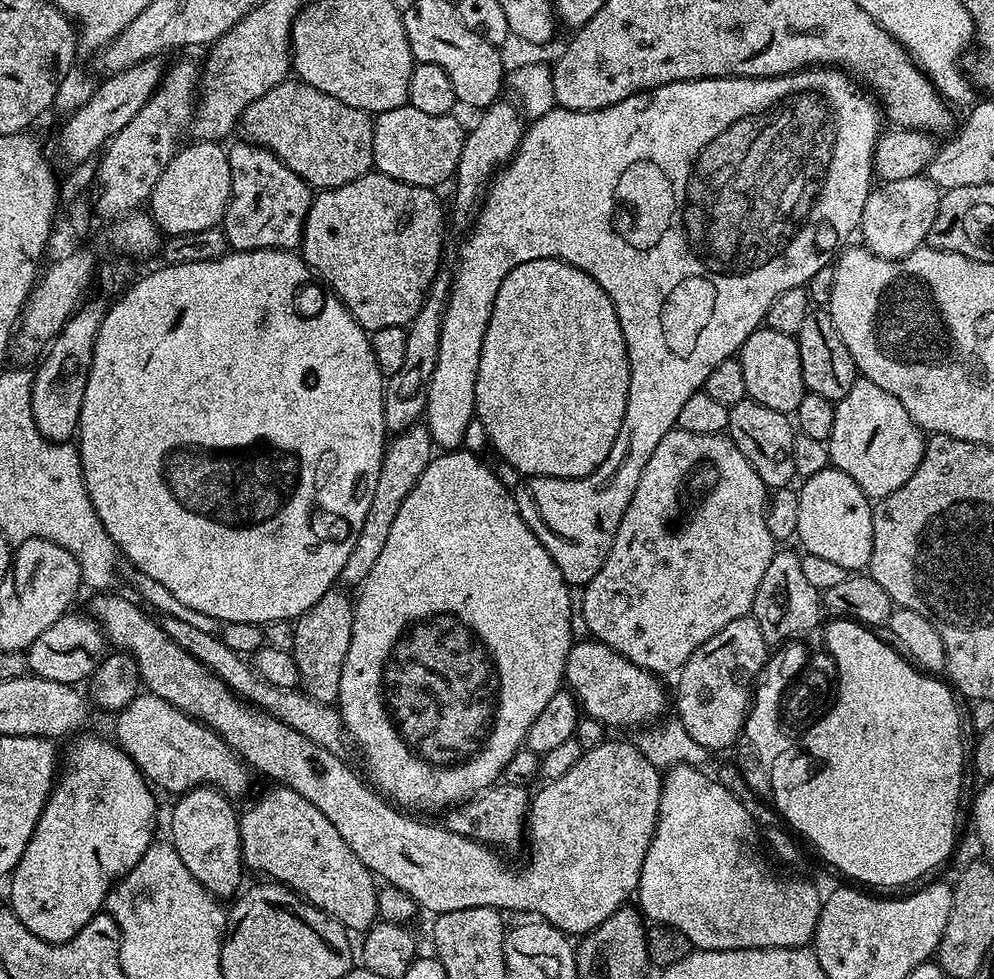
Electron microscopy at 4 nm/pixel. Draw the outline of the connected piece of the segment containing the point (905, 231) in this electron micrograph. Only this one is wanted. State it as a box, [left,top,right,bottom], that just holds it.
[858,174,941,260]

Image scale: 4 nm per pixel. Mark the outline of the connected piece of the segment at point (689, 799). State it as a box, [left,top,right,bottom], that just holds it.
[638,762,822,952]

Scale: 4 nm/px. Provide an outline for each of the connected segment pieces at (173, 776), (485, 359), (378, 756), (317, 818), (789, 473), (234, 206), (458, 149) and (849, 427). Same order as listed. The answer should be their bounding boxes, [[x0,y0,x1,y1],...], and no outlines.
[[111,694,249,798],[476,260,630,480],[338,450,574,810],[239,786,378,934],[726,398,797,489],[222,142,313,252],[372,103,466,189],[828,378,925,502]]

